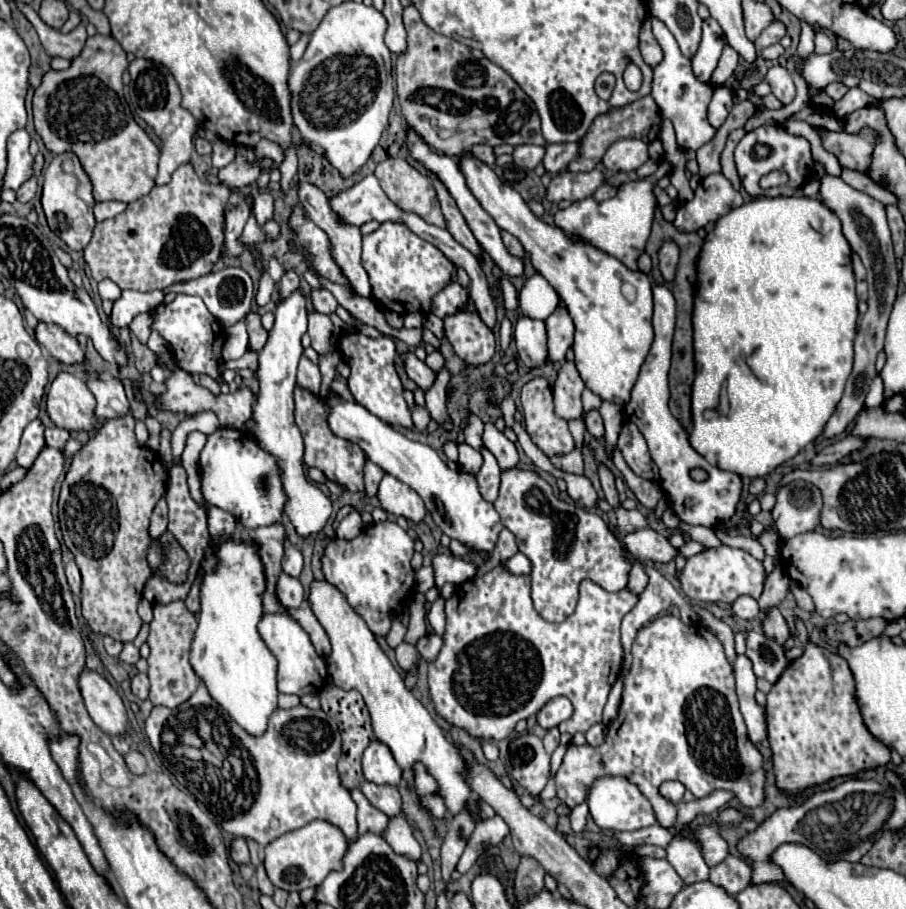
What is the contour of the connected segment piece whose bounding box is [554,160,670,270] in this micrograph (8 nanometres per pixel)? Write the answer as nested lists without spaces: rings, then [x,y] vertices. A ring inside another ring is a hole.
[[[662,160],[658,170],[652,176],[622,184],[614,198],[604,200],[604,202],[596,202],[594,198],[584,198],[580,202],[574,202],[566,210],[558,210],[554,216],[554,222],[566,234],[584,238],[586,242],[592,242],[592,246],[604,250],[606,254],[620,258],[620,262],[624,262],[624,266],[628,266],[630,270],[638,270],[636,260],[644,252],[644,244],[650,236],[650,226],[652,226],[652,218],[654,218],[654,208],[656,208],[656,198],[652,194],[652,186],[656,184],[658,178],[666,176],[668,172],[670,172],[670,164],[666,160]]]

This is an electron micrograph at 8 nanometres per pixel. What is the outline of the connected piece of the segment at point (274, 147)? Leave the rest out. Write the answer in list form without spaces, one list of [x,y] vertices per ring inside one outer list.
[[[260,140],[256,146],[254,146],[254,152],[258,154],[258,156],[266,156],[266,158],[270,158],[274,164],[280,164],[282,162],[282,148],[276,144],[276,142],[272,142],[272,140]]]

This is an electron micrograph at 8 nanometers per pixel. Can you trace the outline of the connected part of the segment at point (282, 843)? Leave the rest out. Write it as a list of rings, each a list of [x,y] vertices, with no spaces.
[[[312,820],[310,824],[286,832],[270,842],[264,850],[264,868],[270,882],[286,892],[300,892],[304,888],[316,888],[332,870],[340,870],[342,856],[348,850],[344,834],[324,820]]]

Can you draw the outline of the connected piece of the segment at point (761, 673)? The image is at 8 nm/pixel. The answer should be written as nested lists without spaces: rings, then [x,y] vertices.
[[[754,630],[746,632],[746,656],[754,664],[756,678],[766,678],[770,684],[774,684],[788,666],[782,646],[766,634]]]

